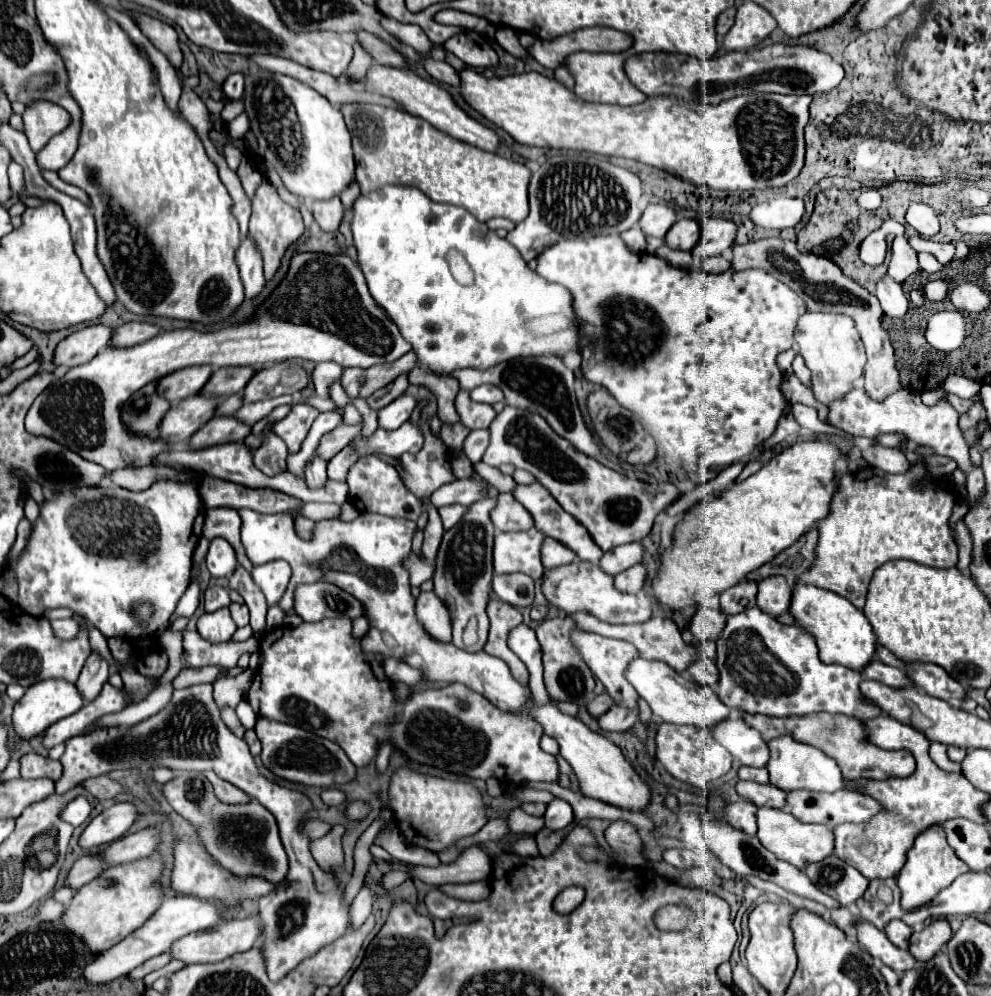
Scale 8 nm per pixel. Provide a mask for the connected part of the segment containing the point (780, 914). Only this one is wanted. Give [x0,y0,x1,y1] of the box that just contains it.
[747,902,797,978]

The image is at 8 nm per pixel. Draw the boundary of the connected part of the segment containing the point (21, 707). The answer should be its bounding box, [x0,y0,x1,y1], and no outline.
[13,678,85,740]

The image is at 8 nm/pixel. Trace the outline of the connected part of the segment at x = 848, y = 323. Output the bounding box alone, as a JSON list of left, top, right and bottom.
[795,312,865,404]

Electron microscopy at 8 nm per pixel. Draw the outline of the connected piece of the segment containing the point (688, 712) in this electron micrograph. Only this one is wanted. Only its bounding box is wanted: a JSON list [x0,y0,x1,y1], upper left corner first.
[625,656,731,728]

